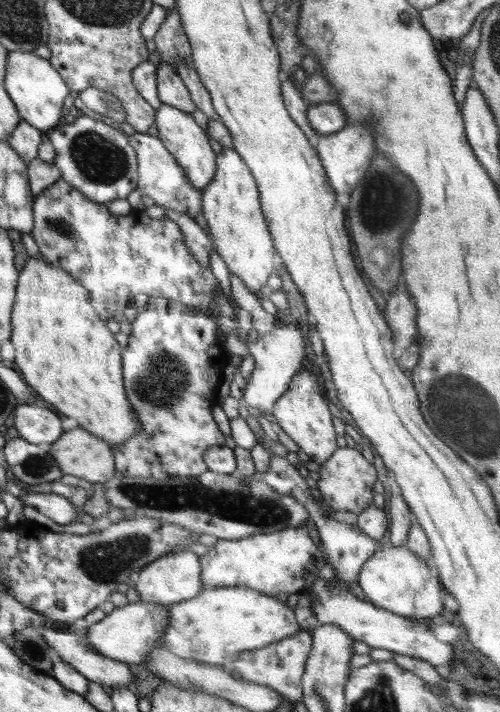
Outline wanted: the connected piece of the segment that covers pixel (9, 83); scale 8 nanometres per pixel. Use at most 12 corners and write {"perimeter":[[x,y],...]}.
{"perimeter":[[9,51],[5,89],[21,121],[55,129],[71,90],[47,59]]}

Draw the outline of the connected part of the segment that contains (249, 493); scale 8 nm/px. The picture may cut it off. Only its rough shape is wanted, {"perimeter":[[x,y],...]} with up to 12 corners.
{"perimeter":[[211,470],[123,475],[122,511],[218,539],[300,528],[310,515],[264,481]]}

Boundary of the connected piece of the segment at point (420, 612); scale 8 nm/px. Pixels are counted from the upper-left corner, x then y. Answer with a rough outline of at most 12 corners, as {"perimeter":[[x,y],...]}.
{"perimeter":[[404,544],[378,549],[357,581],[373,606],[424,620],[446,589]]}

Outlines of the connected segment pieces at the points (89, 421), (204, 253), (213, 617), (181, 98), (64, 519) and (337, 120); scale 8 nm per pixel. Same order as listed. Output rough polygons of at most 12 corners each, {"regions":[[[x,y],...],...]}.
{"regions":[[[30,258],[10,342],[26,384],[118,448],[139,420],[114,334]],[[172,209],[166,217],[179,224],[190,255],[209,268],[214,246],[195,219]],[[246,585],[170,605],[159,647],[225,667],[301,631]],[[157,67],[157,93],[190,115],[197,110],[176,69]],[[30,493],[27,502],[58,524],[79,515],[65,495]],[[336,102],[310,106],[306,120],[319,136],[342,130],[346,114]]]}

